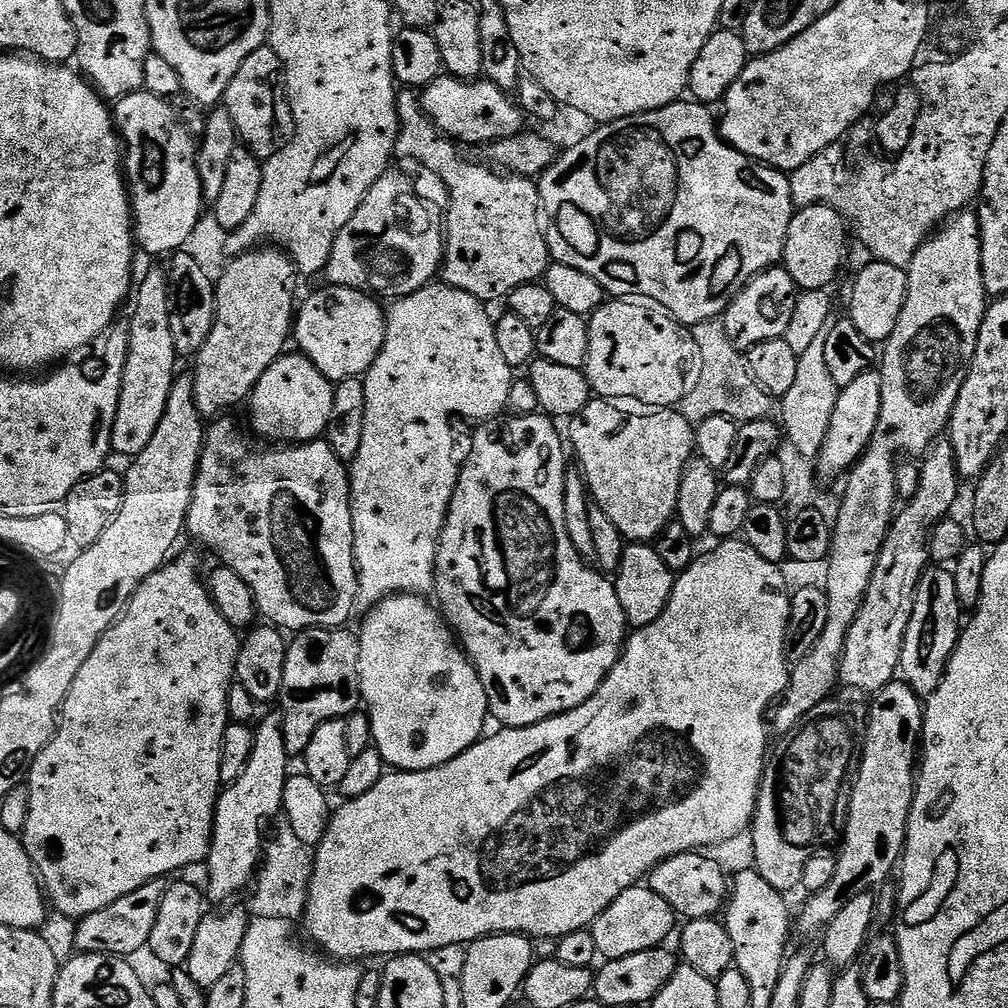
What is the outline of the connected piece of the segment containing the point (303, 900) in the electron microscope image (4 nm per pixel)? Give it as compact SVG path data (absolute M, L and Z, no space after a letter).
M284 830L265 849L254 884L256 895L253 896L250 906L248 905L251 915L255 919L282 918L289 922L299 921L308 905L309 882L312 881L315 865L315 848L299 841L290 830Z

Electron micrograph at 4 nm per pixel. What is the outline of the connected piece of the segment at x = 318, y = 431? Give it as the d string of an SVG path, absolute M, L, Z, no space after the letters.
M295 355L278 357L252 390L251 431L257 437L272 442L307 442L323 437L328 431L330 406L334 406L336 393L333 381L327 380L307 356Z

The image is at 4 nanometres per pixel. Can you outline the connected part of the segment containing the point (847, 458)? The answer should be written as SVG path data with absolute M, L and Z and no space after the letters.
M869 370L858 374L858 378L850 382L850 386L840 389L840 397L830 418L830 430L820 451L818 472L821 477L843 477L859 461L867 450L872 435L876 433L881 410L882 378L879 371Z

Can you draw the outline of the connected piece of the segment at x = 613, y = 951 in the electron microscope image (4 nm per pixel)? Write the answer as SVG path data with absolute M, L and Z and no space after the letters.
M647 886L628 888L599 918L590 925L594 934L597 953L604 960L617 960L626 958L630 954L638 954L642 950L661 947L664 940L677 927L678 917L675 912L654 890Z

